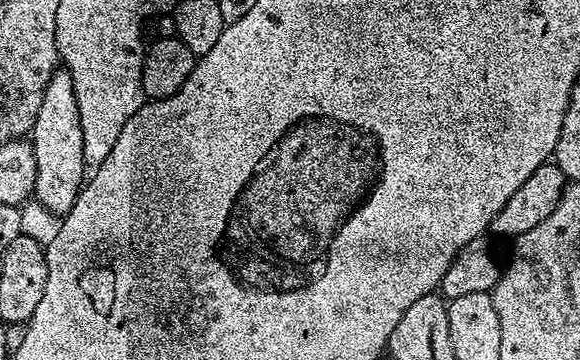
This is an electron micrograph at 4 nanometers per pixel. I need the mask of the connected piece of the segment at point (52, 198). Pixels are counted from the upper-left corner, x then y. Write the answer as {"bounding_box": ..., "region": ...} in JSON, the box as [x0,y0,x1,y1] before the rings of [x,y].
{"bounding_box":[30,68,86,215],"region":[[[57,68],[50,83],[46,83],[30,142],[37,168],[35,200],[40,201],[46,211],[61,215],[68,213],[86,184],[86,166],[82,155],[82,123],[78,119],[78,103],[74,99],[74,79],[67,68]]]}

